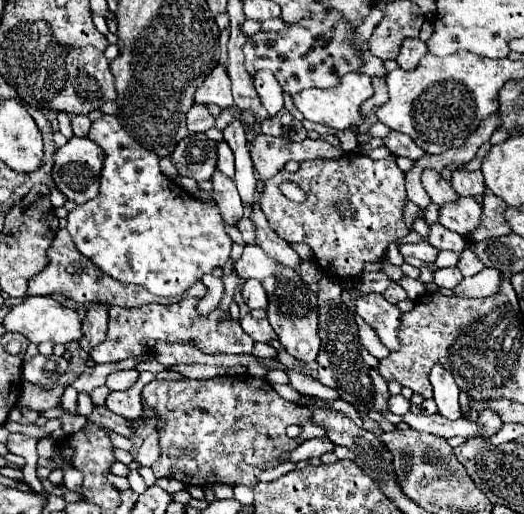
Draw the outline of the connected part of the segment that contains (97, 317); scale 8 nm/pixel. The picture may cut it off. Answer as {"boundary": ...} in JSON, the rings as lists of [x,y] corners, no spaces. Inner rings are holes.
{"boundary":[[[90,305],[86,319],[82,321],[82,329],[84,329],[84,337],[78,341],[82,349],[86,349],[88,353],[104,341],[106,335],[106,323],[108,323],[108,309],[110,305]]]}

